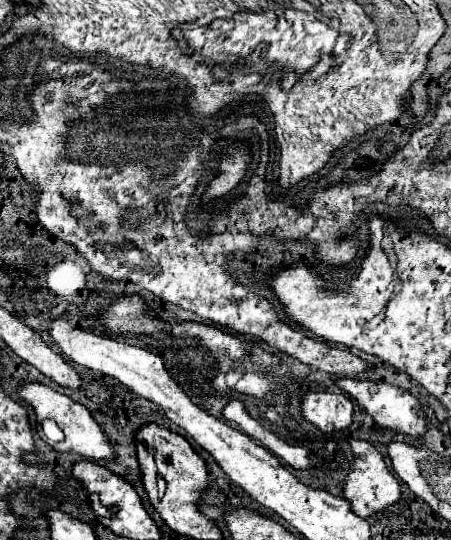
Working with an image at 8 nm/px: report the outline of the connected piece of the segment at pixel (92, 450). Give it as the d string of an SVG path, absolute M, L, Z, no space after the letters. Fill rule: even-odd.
M25 383L19 391L19 395L29 403L33 405L35 413L37 413L37 419L53 419L65 433L65 441L55 445L57 451L63 451L63 453L73 453L73 455L79 455L81 459L87 459L87 461L113 461L117 457L113 445L109 443L109 437L105 435L105 431L97 425L97 421L93 419L93 415L77 401L73 401L71 397L67 395L61 395L41 383Z

